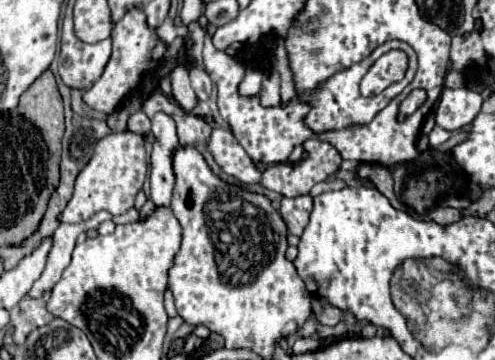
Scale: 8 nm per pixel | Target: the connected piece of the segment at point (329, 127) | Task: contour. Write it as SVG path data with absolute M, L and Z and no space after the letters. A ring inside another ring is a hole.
M388 41L388 43L380 45L380 47L378 47L370 57L366 57L364 61L360 61L360 63L356 63L356 65L352 65L352 67L340 71L340 73L334 73L332 77L328 77L328 81L320 83L316 89L306 91L306 93L300 97L300 101L304 101L304 103L310 105L310 111L308 111L306 117L304 117L304 125L308 125L308 129L312 129L316 135L320 135L320 133L328 133L328 131L346 129L346 127L350 127L350 125L366 125L366 123L370 123L372 117L376 117L376 113L382 111L382 109L384 109L398 93L402 93L402 89L414 79L416 67L418 67L418 63L416 63L416 53L414 53L414 49L412 49L408 43L404 43L404 41ZM390 49L402 49L402 51L408 55L410 67L408 67L408 71L406 71L406 77L404 77L402 81L398 81L398 83L392 83L390 87L386 87L386 91L382 91L382 93L376 95L376 97L362 97L362 95L360 95L360 89L358 89L360 79L366 75L366 71L372 67L372 63L374 63L378 57L382 57L384 53L388 53Z

